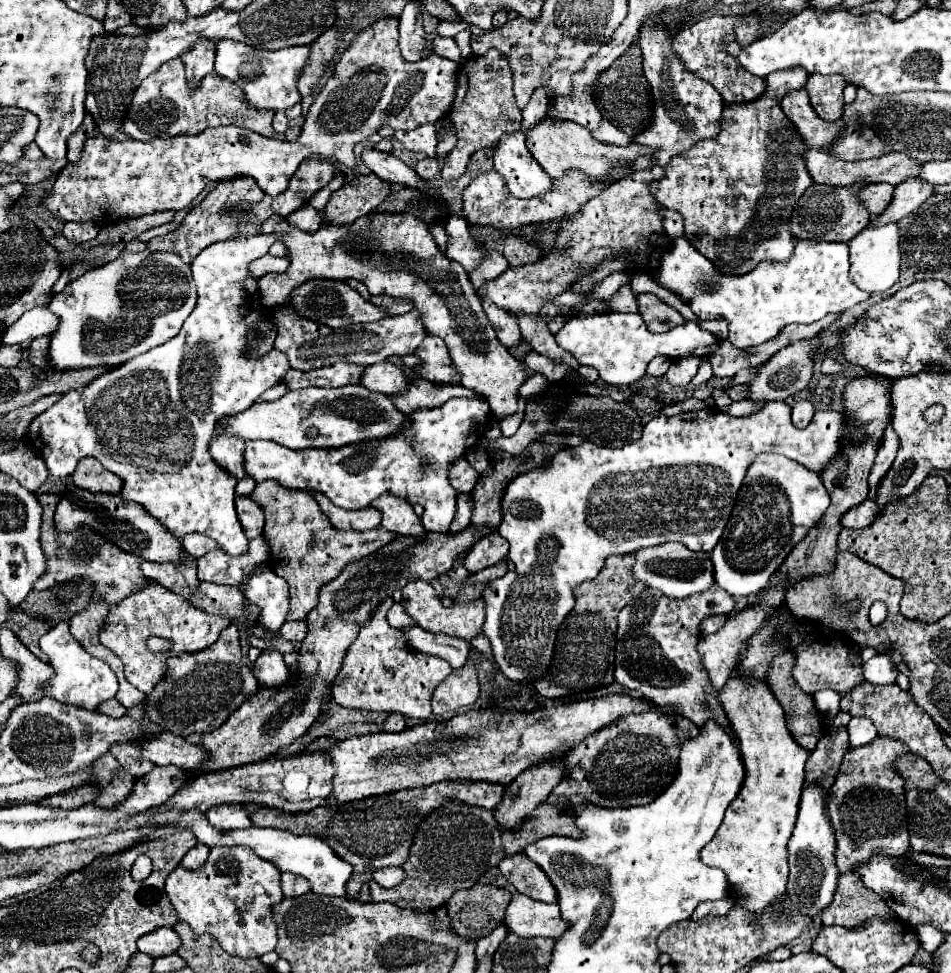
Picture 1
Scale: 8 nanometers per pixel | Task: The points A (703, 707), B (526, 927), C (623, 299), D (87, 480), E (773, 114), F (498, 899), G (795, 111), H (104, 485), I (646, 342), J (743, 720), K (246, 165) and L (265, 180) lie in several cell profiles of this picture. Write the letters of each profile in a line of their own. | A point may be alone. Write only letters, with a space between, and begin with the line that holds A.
A
B
C
D H
E
F
G
I
J
K L

